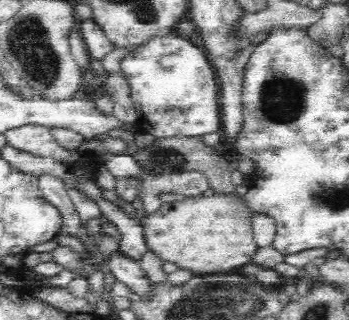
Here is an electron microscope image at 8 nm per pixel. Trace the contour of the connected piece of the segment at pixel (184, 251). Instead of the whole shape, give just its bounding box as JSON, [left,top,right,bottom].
[141,194,258,277]

